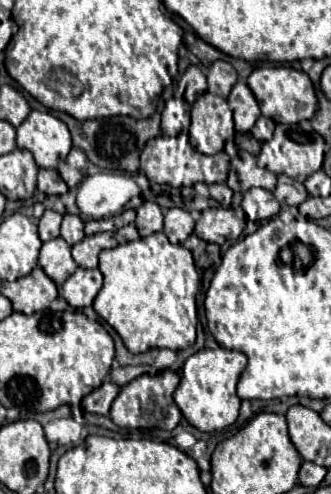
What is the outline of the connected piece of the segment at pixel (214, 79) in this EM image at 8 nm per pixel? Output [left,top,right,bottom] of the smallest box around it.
[207,61,237,97]

